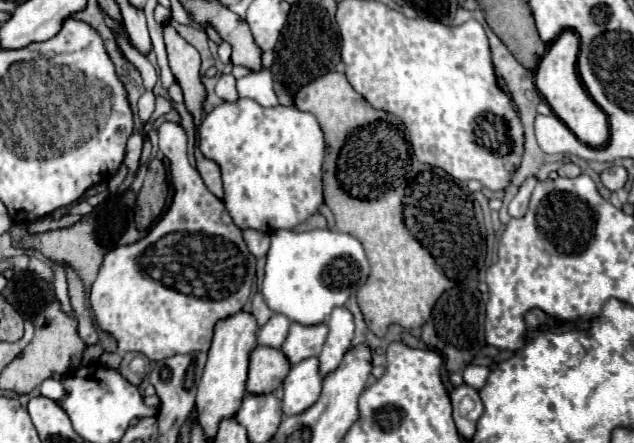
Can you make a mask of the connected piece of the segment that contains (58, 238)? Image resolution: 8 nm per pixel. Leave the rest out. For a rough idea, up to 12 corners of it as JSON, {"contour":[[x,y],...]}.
{"contour":[[86,215],[68,229],[26,235],[36,249],[72,267],[92,287],[104,249]]}

